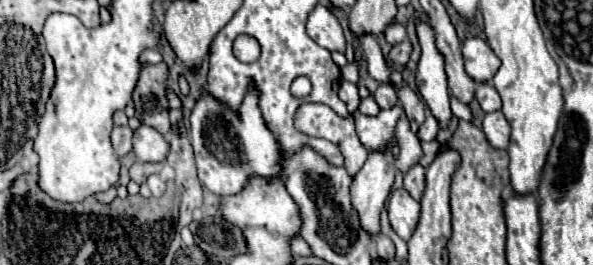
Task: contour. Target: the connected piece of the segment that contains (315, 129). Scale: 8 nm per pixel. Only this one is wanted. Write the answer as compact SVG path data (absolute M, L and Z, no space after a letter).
M301 104L295 114L295 128L307 136L337 144L349 176L355 176L369 156L367 148L357 138L353 118L341 118L325 104Z

